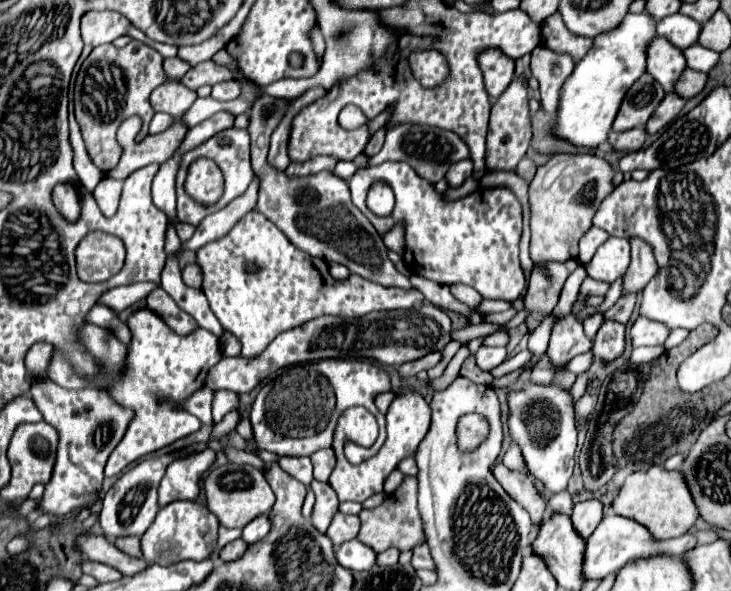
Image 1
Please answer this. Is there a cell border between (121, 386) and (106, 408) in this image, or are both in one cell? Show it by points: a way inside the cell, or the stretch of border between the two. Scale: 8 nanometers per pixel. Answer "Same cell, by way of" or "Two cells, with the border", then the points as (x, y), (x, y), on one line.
Two cells, with the border (103, 387), (104, 391), (107, 391), (107, 394), (115, 402), (118, 402), (123, 408), (133, 411), (133, 417), (127, 426), (127, 431), (118, 446)

